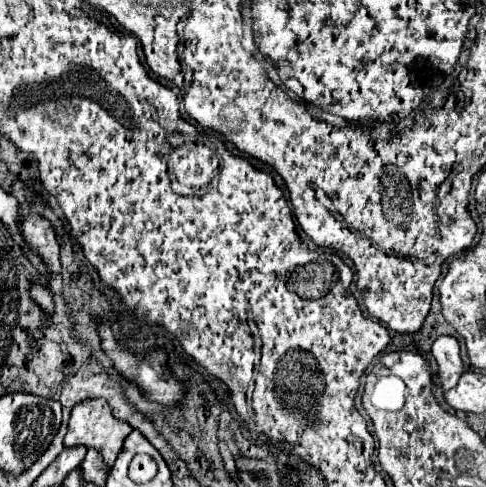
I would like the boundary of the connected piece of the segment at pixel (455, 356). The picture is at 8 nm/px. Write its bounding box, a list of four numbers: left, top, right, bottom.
[431,336,463,390]

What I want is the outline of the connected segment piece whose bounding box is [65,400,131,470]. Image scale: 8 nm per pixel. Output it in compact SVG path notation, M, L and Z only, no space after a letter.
M85 400L71 412L65 446L97 448L103 456L103 464L107 466L107 470L111 470L129 432L131 426L115 420L105 400Z

